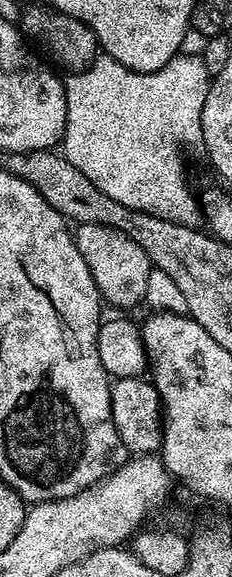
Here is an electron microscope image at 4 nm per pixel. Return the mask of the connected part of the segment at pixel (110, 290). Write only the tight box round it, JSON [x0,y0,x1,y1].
[74,223,154,306]

